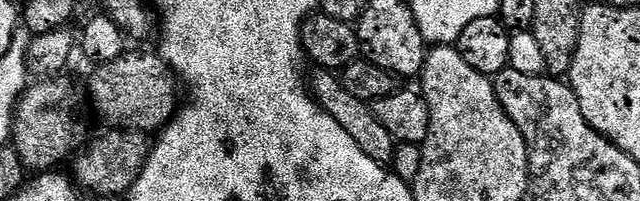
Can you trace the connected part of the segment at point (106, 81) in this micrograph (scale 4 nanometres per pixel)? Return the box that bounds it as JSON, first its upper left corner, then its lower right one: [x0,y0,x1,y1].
[91,49,180,133]

